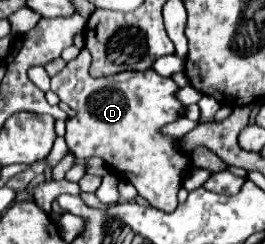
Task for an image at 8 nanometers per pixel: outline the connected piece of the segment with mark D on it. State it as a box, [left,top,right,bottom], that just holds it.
[51,49,187,213]

